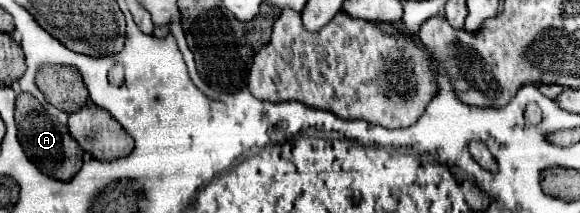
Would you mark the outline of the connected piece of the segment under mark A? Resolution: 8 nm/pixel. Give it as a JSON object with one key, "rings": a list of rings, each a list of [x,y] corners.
{"rings":[[[20,94],[16,98],[16,126],[18,126],[18,140],[28,156],[28,160],[46,176],[68,182],[72,180],[78,170],[82,168],[84,150],[80,144],[70,136],[68,128],[62,126],[56,118],[48,116],[42,104],[34,96]]]}

